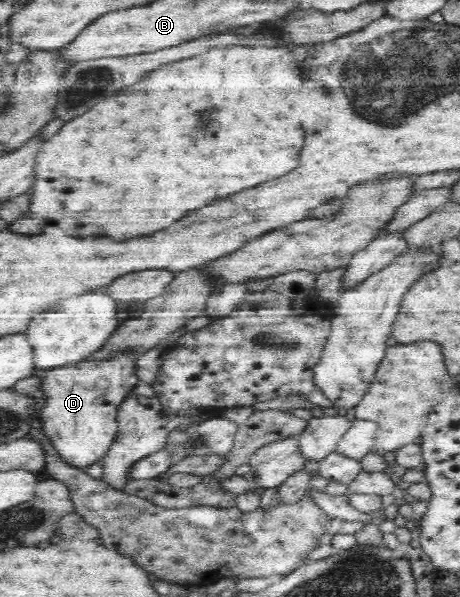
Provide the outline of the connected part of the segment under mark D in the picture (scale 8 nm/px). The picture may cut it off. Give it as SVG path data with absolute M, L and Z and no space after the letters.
M124 355L122 359L116 359L112 362L95 363L80 362L79 364L67 365L64 368L54 368L43 370L35 368L35 373L43 378L43 389L47 392L47 403L43 405L41 421L43 428L50 441L54 444L56 451L60 454L64 463L68 467L84 472L85 468L94 463L102 463L104 456L107 455L111 445L116 441L119 432L119 423L117 418L118 403L124 401L127 393L134 387L137 381L135 375L135 357Z

